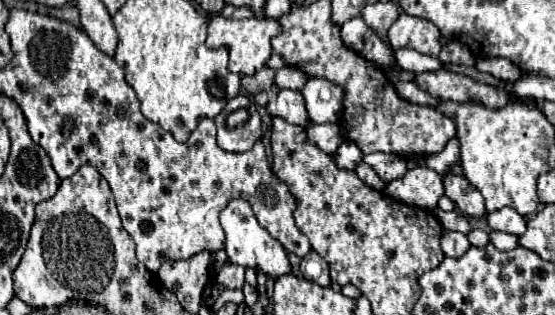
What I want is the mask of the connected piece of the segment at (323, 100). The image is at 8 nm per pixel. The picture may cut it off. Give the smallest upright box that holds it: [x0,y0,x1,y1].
[300,78,342,124]

